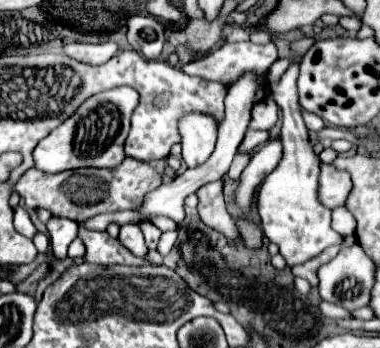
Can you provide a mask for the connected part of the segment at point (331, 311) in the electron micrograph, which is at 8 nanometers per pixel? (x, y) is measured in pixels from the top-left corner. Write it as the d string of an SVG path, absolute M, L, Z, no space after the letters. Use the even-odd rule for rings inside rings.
M322 302L322 304L320 304L320 310L322 310L324 316L330 316L330 318L334 318L334 320L338 320L338 318L350 318L350 312L348 312L348 310L344 310L342 306L330 304L330 302Z

